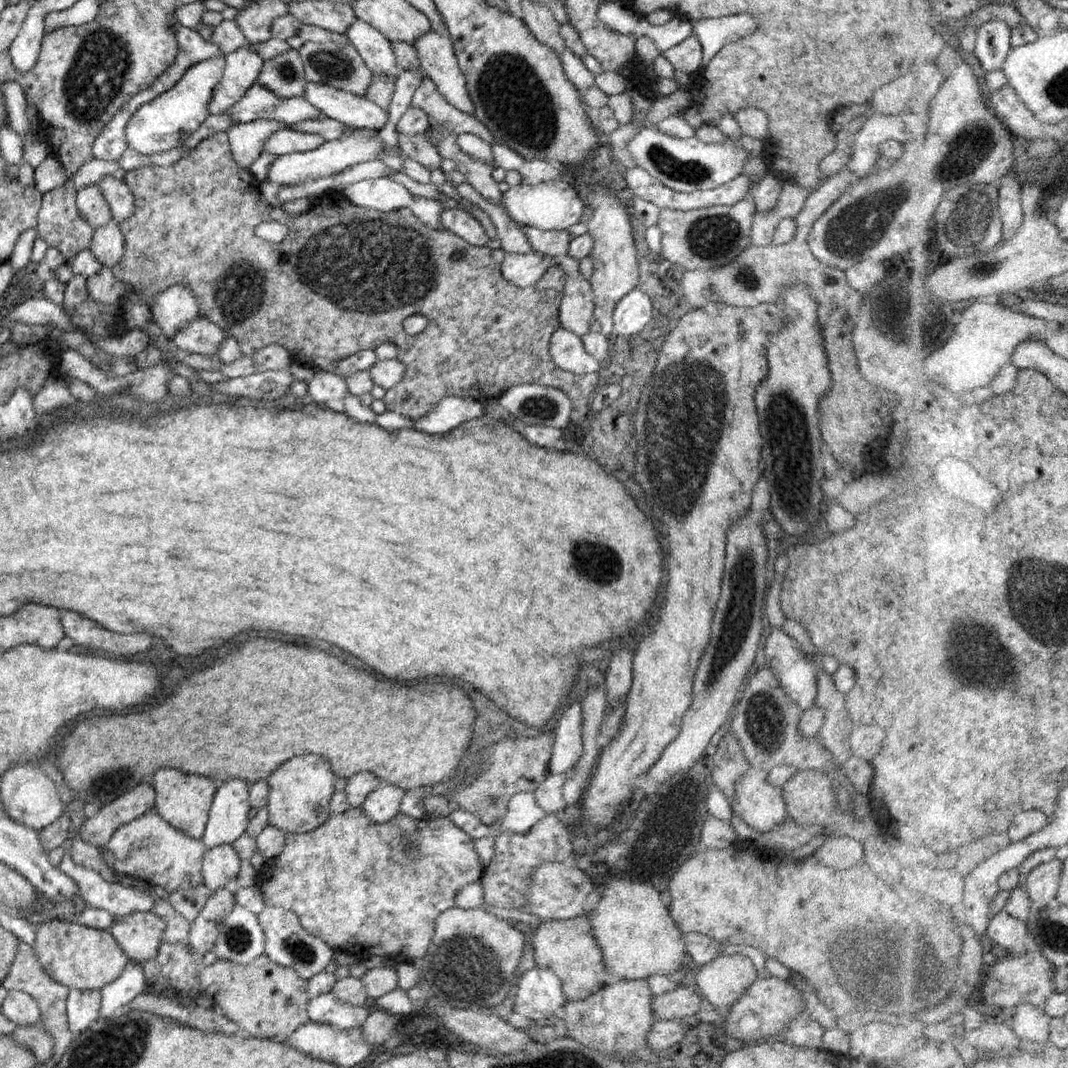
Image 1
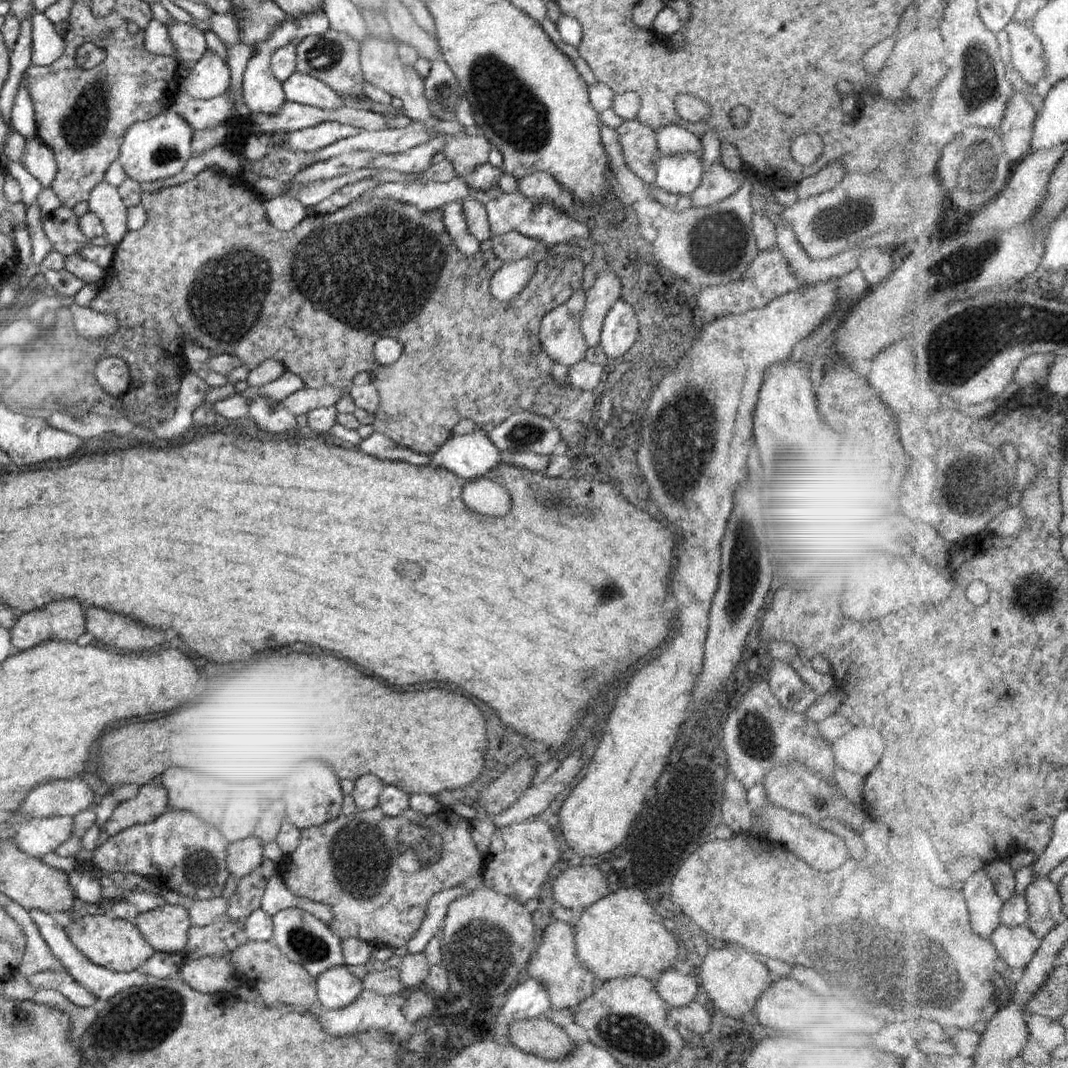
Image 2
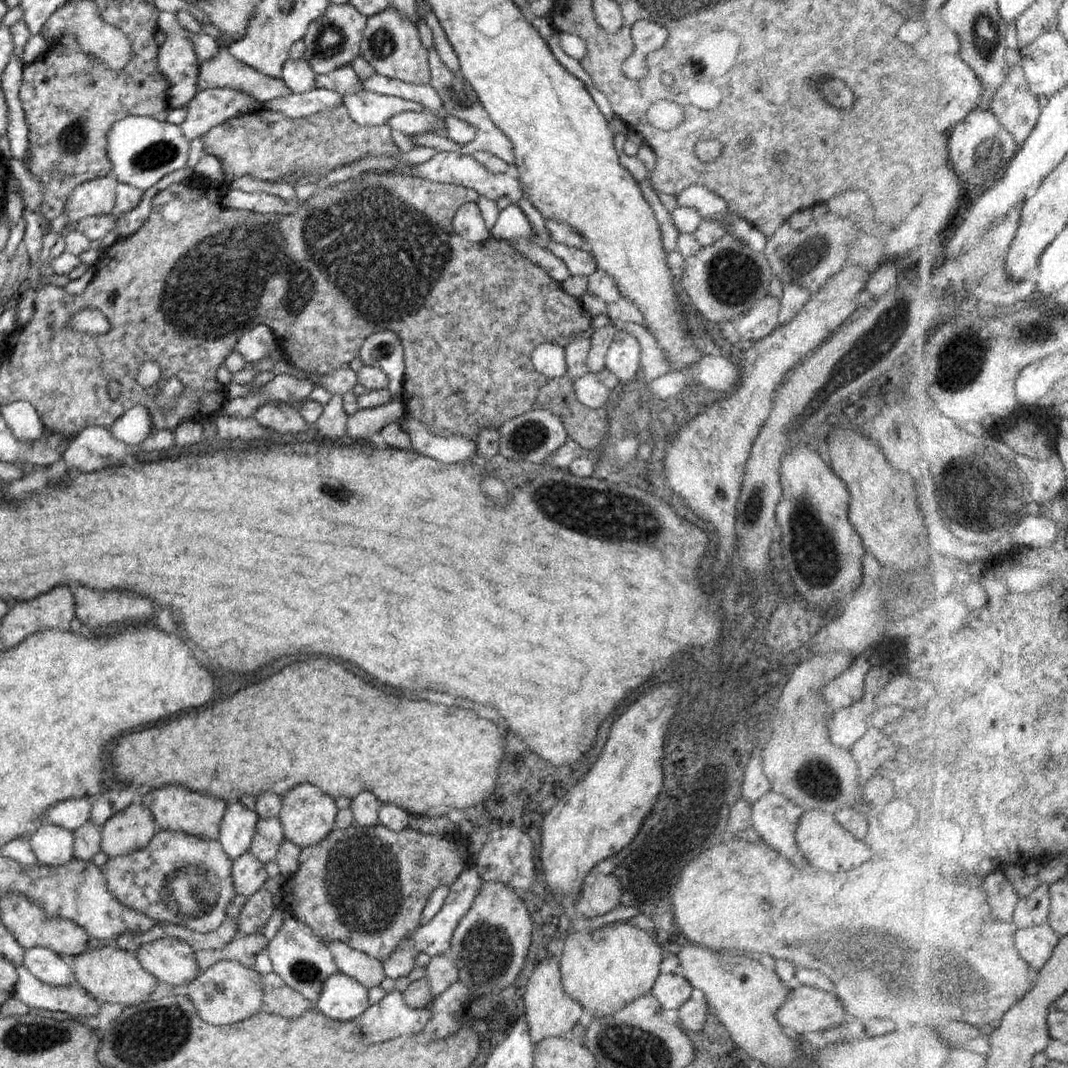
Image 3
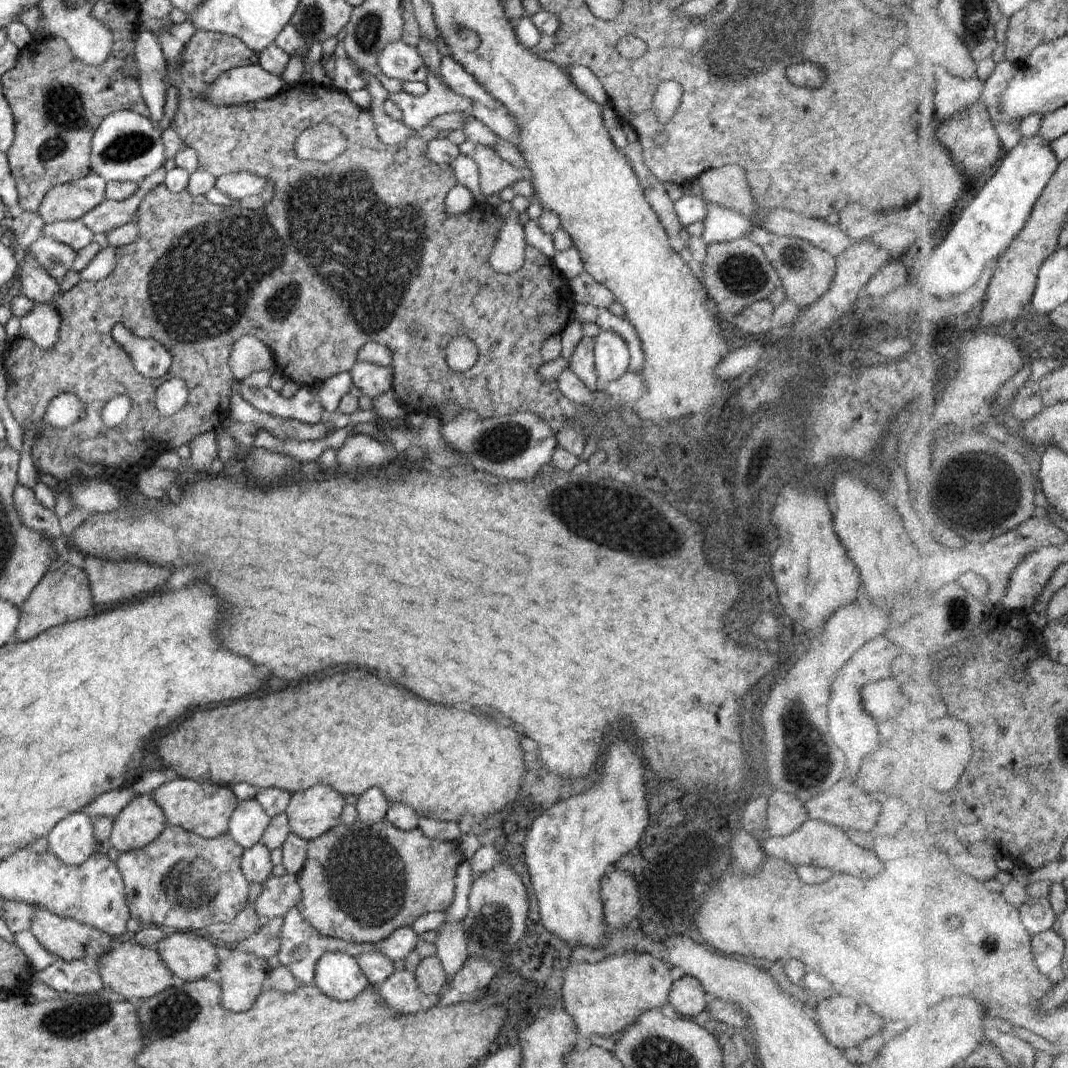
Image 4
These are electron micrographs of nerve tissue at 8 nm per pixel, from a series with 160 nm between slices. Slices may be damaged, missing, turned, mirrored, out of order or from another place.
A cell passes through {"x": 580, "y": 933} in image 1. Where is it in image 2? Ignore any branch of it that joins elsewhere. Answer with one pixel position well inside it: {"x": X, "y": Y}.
{"x": 567, "y": 981}

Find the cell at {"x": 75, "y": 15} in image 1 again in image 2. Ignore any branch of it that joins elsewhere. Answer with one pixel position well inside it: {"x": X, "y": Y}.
{"x": 49, "y": 47}

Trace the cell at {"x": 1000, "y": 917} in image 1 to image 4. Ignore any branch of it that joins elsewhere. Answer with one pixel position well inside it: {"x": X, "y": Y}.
{"x": 1050, "y": 949}

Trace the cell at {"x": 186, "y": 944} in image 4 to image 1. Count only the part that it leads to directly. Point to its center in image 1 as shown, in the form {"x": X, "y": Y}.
{"x": 140, "y": 936}

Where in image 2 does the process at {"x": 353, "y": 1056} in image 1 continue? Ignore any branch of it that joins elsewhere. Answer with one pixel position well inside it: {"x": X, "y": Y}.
{"x": 371, "y": 1011}

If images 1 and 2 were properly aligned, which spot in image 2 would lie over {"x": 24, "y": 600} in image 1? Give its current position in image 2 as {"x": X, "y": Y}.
{"x": 43, "y": 607}

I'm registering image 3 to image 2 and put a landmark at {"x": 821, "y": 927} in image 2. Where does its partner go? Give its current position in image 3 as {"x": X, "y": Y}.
{"x": 824, "y": 925}

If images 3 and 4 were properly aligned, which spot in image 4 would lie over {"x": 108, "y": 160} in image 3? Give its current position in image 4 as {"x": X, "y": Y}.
{"x": 100, "y": 154}

